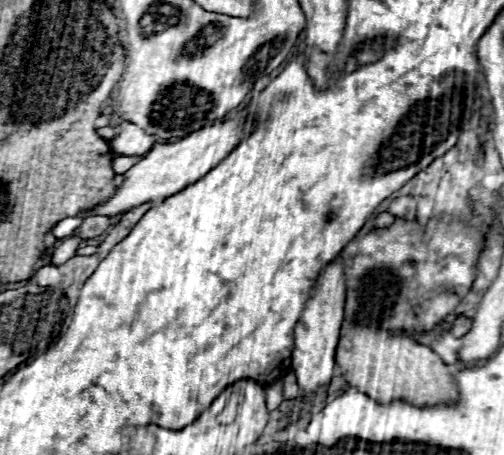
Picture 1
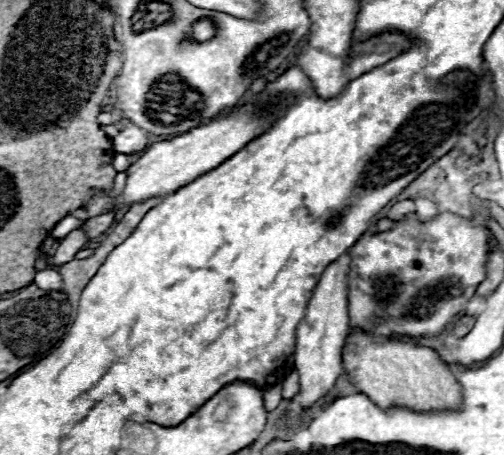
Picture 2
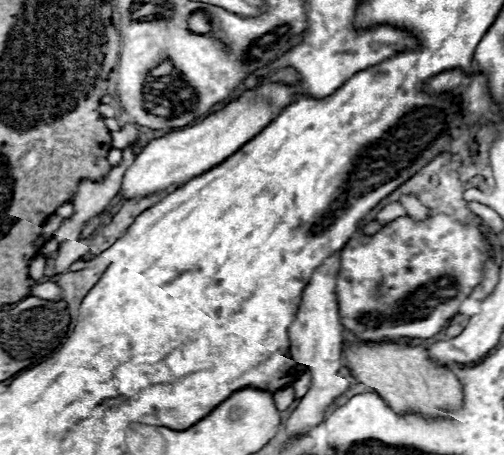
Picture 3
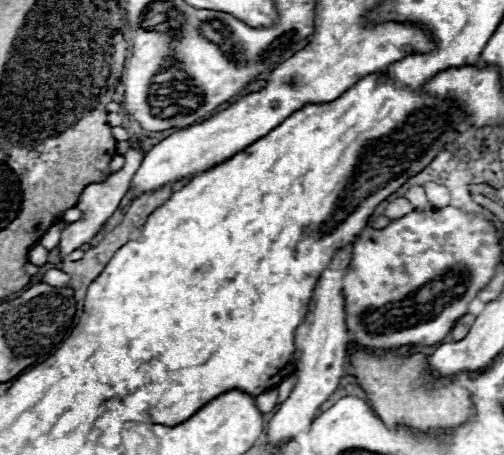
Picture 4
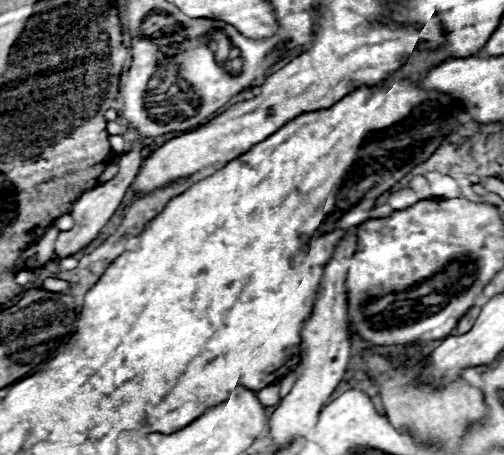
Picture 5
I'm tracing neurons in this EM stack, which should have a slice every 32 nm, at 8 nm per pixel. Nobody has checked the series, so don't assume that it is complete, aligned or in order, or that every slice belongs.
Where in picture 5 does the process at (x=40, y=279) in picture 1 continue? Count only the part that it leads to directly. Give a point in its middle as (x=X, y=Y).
(x=51, y=285)

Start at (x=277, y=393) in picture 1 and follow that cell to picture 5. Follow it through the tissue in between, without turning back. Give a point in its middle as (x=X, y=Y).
(x=270, y=396)

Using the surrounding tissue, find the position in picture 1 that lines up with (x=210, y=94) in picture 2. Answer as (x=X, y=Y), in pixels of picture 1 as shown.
(x=217, y=95)

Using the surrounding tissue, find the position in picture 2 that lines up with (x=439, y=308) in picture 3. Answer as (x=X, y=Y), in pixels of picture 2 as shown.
(x=445, y=308)

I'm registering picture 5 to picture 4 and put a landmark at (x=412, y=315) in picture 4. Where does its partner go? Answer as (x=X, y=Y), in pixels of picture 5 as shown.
(x=417, y=307)

